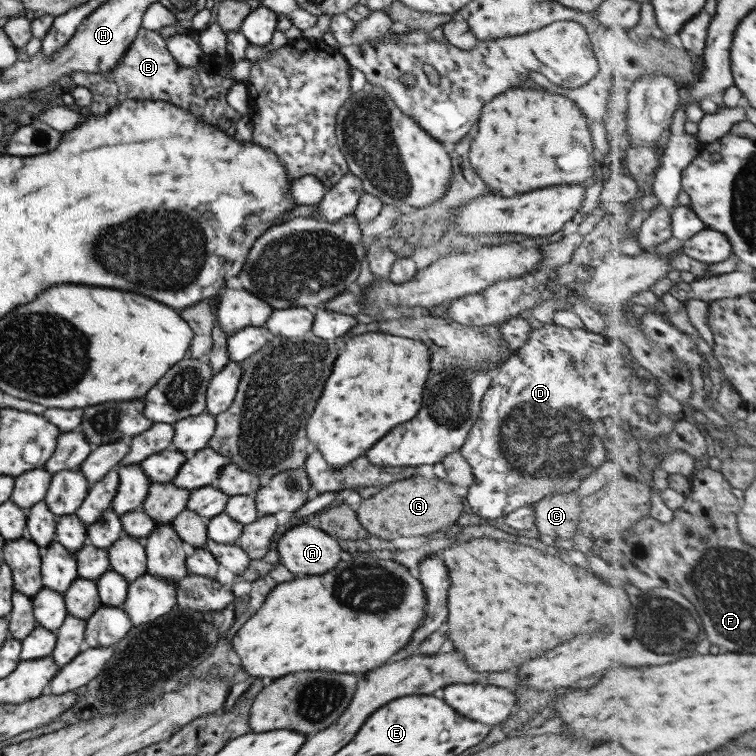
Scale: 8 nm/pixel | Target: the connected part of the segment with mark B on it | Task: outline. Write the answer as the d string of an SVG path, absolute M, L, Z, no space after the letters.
M141 27L113 69L95 74L73 71L69 81L70 87L81 86L89 90L92 100L87 107L94 116L102 116L125 100L164 101L190 113L203 124L227 130L241 118L225 101L230 86L238 83L237 80L229 80L233 66L235 63L228 54L213 52L203 53L194 67L183 68L171 58L165 39L158 31Z

